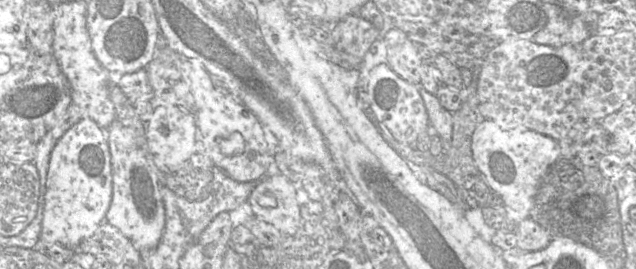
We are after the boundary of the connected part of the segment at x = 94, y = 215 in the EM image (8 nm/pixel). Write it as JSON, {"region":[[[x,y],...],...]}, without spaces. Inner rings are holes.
{"region":[[[84,118],[71,126],[54,146],[48,167],[42,230],[36,249],[45,252],[52,244],[76,248],[101,225],[112,200],[112,165],[106,131],[92,119]]]}

